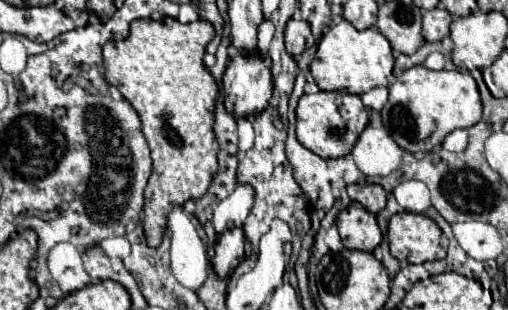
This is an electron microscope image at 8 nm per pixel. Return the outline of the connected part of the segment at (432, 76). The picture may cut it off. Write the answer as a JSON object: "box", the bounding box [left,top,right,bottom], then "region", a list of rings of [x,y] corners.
{"box":[381,66,481,152],"region":[[[413,66],[389,86],[389,100],[381,110],[381,120],[391,138],[407,152],[431,152],[457,128],[471,128],[481,120],[481,96],[469,72],[429,70]]]}

